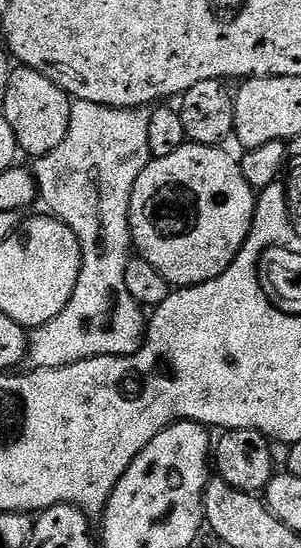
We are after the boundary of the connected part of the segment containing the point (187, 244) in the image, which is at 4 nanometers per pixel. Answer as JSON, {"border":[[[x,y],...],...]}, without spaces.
{"border":[[[188,142],[170,156],[153,158],[130,196],[128,219],[135,253],[154,264],[169,287],[200,287],[222,276],[244,247],[257,197],[242,176],[239,161],[220,146]]]}

